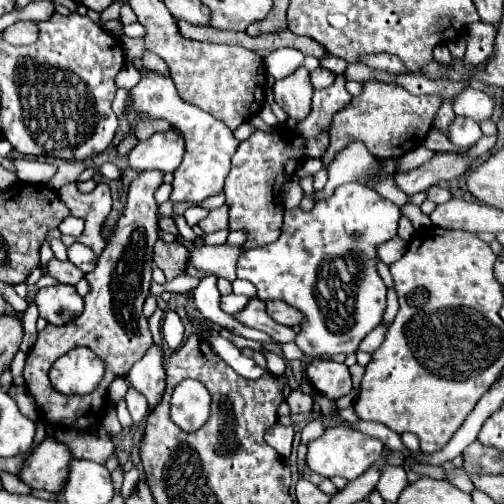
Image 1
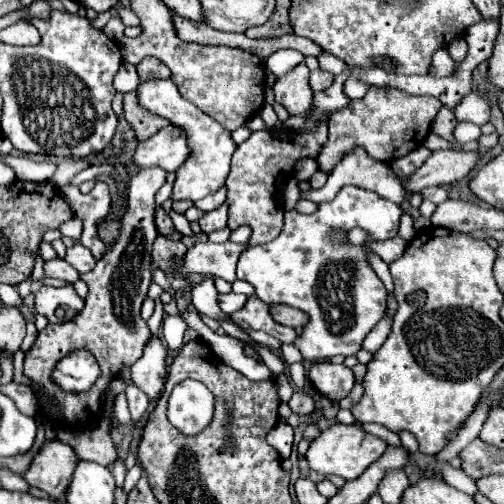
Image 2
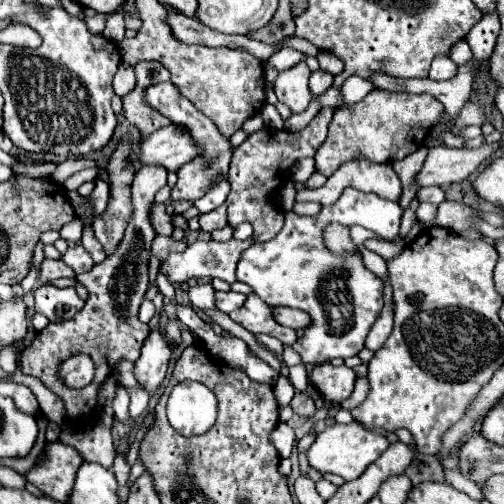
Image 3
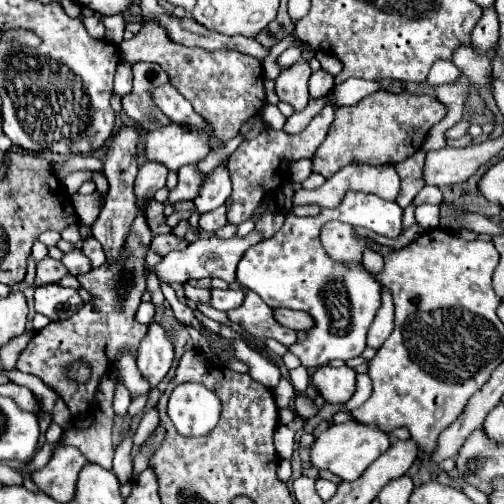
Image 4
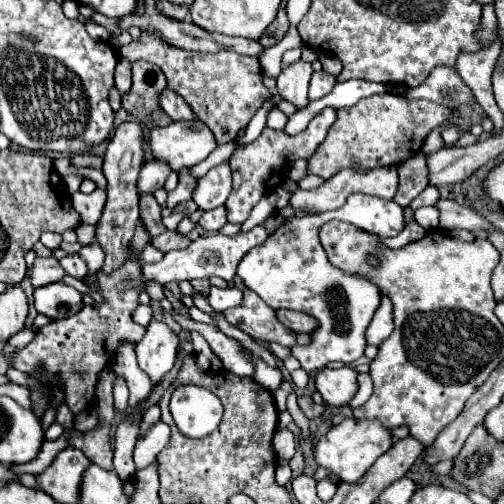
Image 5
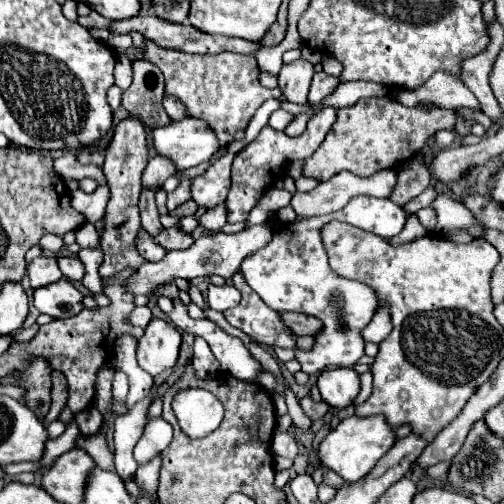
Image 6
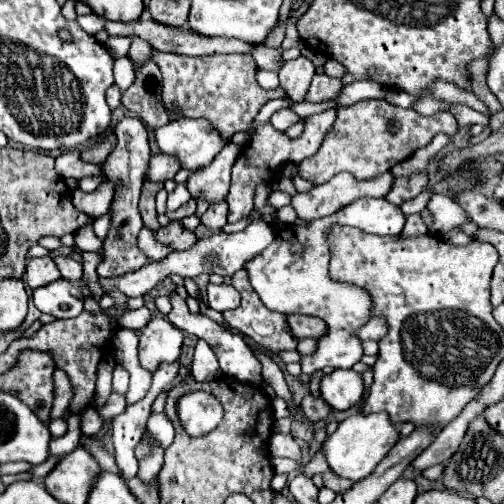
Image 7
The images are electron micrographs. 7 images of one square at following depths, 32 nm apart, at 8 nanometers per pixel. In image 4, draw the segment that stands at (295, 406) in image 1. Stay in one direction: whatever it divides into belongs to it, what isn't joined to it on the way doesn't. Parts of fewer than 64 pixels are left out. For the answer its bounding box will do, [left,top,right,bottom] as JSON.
[296,394,320,418]

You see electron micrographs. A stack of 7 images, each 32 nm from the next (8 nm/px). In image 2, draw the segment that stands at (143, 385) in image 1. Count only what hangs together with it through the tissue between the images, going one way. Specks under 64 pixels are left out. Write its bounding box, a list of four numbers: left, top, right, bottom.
[132,336,168,400]

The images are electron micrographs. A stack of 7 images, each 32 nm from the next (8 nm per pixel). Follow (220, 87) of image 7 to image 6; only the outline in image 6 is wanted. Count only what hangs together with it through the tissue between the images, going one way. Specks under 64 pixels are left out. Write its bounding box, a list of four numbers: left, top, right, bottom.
[126,40,280,144]

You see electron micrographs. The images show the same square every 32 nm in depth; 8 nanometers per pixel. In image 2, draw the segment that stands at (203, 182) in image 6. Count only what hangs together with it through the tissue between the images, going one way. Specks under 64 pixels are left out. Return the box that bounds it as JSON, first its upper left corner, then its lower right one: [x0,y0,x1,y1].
[194,186,226,212]

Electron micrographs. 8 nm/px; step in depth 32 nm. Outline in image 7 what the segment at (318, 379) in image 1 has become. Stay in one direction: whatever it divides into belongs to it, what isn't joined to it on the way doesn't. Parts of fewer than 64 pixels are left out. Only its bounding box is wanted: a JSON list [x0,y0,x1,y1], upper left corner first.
[320,370,364,410]

